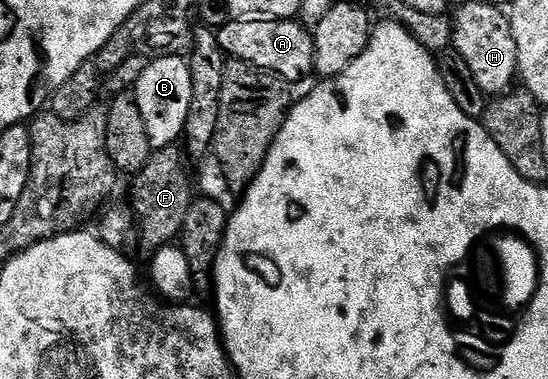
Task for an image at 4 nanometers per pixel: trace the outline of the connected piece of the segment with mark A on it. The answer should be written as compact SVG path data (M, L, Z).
M298 18L289 19L237 19L218 28L220 47L227 57L240 59L254 67L260 67L271 75L286 79L296 85L315 70L315 37L299 24Z

